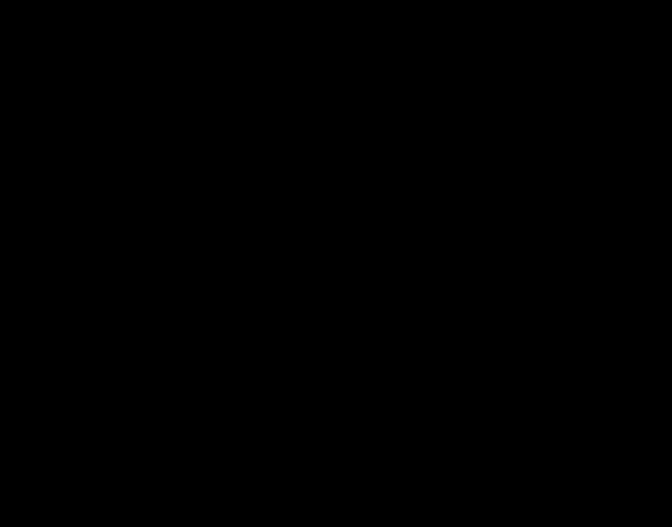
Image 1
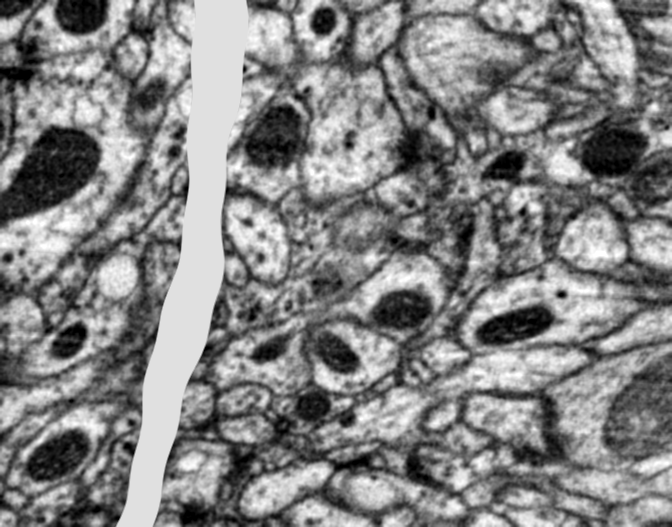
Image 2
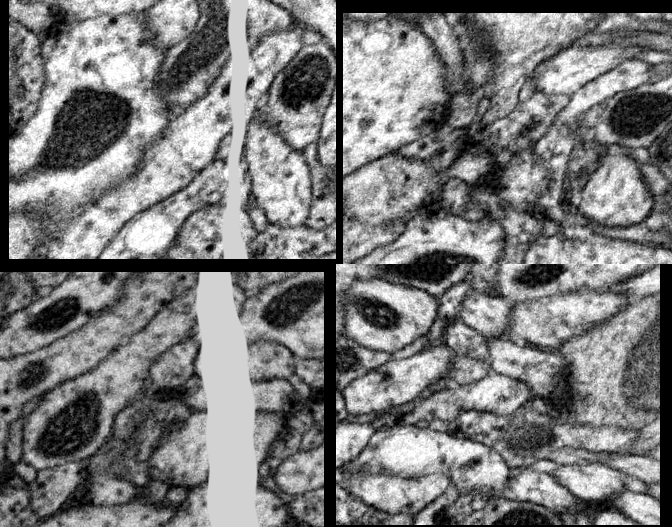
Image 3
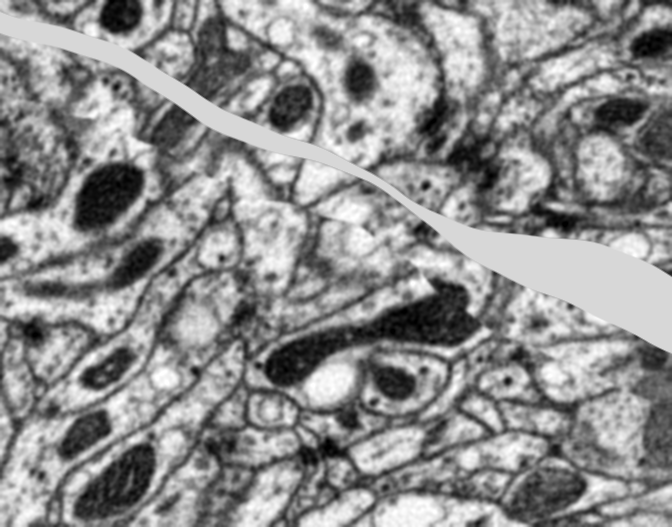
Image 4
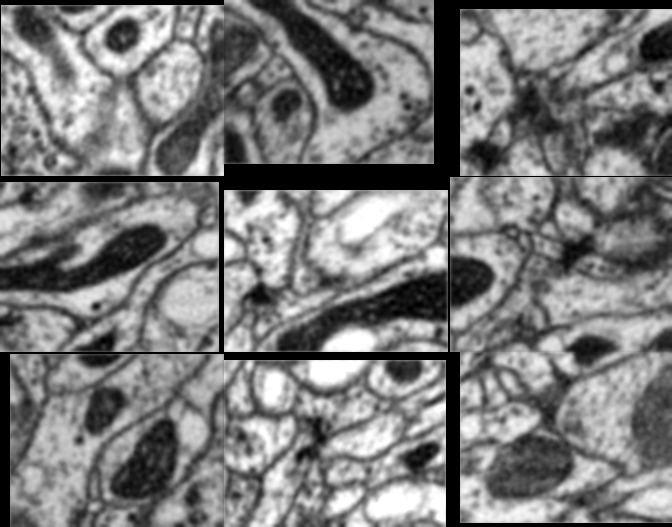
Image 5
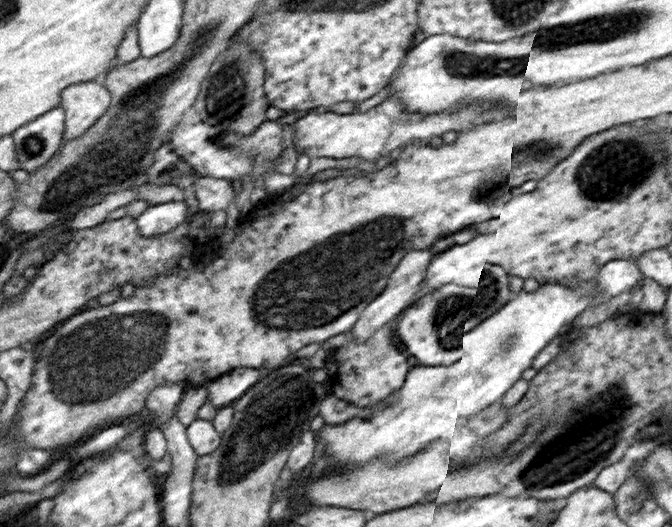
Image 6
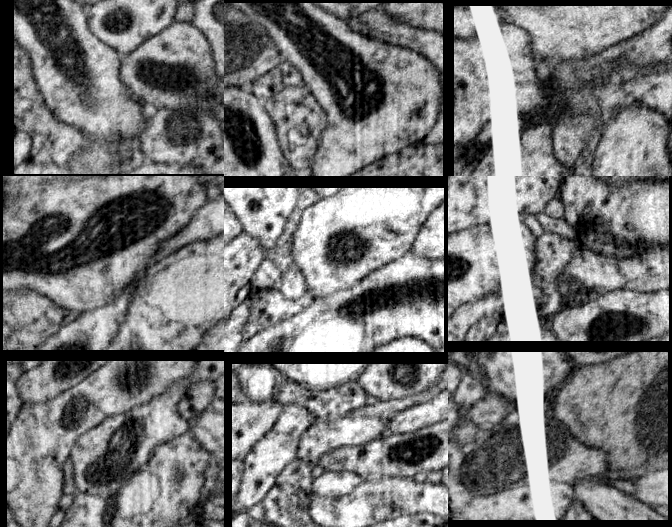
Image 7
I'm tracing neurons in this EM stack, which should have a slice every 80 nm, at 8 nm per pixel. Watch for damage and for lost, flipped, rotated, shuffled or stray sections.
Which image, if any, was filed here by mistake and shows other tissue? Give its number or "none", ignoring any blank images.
6

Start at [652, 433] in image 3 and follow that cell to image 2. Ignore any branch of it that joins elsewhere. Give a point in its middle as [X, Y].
[650, 466]

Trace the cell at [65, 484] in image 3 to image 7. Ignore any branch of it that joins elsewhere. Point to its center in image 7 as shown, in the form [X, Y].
[86, 521]

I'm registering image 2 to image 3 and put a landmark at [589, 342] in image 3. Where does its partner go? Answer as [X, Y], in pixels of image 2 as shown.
[571, 392]

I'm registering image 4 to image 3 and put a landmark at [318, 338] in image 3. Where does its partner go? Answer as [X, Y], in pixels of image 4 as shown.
[322, 393]

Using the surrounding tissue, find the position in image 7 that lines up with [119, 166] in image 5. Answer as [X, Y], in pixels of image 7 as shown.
[119, 130]

